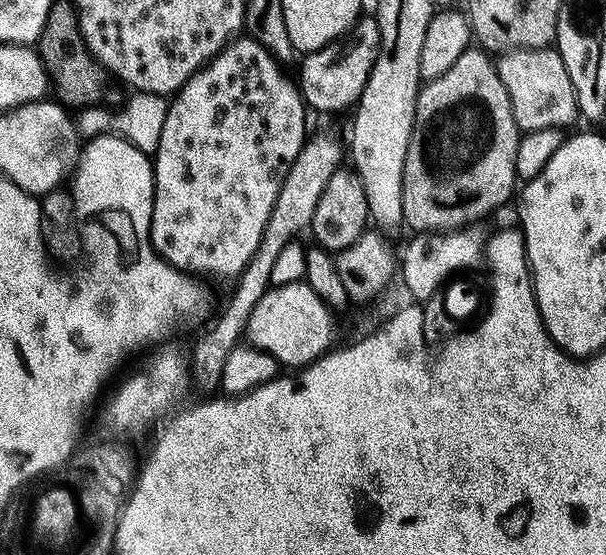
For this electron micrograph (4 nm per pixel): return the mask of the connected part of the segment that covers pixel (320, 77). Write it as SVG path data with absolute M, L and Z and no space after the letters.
M374 16L366 17L359 17L341 38L324 48L313 50L301 59L302 71L296 74L296 78L303 99L311 111L323 110L326 114L334 114L337 110L349 111L364 92L364 84L368 84L368 76L372 72L372 64L376 64L380 48L378 19Z

